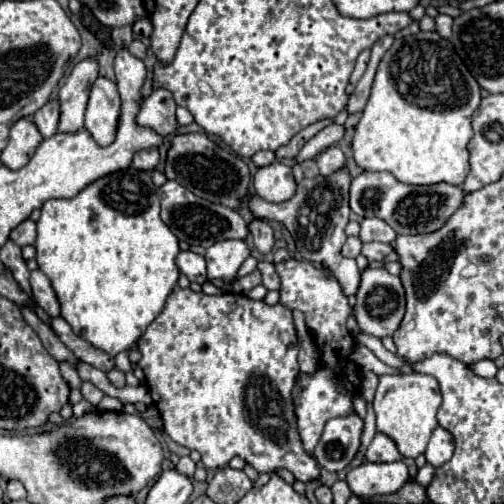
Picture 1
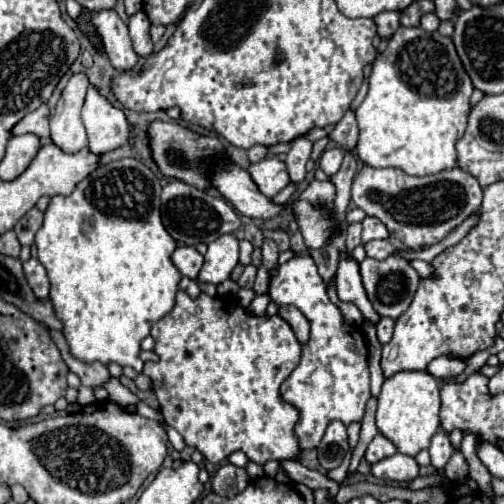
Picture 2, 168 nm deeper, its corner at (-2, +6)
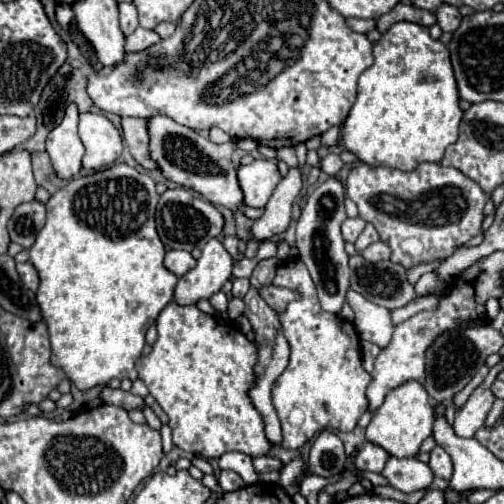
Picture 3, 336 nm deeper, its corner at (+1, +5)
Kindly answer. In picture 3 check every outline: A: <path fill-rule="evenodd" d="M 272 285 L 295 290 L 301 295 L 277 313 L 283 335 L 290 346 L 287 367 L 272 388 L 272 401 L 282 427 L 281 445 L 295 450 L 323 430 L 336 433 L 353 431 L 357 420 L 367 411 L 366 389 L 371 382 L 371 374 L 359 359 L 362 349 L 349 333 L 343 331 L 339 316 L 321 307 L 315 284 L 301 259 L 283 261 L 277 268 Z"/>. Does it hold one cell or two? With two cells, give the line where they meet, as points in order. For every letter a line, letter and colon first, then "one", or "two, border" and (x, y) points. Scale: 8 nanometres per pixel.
A: one

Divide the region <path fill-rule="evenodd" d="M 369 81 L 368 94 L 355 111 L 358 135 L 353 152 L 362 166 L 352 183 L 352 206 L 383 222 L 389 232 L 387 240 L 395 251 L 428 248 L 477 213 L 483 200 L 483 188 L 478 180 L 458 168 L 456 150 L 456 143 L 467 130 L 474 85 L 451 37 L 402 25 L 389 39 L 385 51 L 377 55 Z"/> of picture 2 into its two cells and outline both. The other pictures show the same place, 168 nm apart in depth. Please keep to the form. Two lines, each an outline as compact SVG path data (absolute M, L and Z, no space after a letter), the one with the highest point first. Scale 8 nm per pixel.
M400 25L398 30L391 36L383 53L377 55L369 77L370 86L368 94L364 98L362 104L355 111L358 127L357 143L355 145L354 154L358 157L358 162L362 165L372 166L374 168L399 168L410 176L428 176L438 174L443 170L453 170L458 167L458 152L456 143L464 137L467 130L467 121L471 111L470 96L475 88L470 79L470 75L466 73L466 69L462 65L461 58L458 57L456 48L454 47L451 37L442 36L440 32L428 32L421 27L404 27Z
M456 167L428 176L410 176L399 168L358 168L351 187L352 206L378 218L389 232L391 246L397 250L428 248L446 238L454 228L477 213L483 200L478 180Z

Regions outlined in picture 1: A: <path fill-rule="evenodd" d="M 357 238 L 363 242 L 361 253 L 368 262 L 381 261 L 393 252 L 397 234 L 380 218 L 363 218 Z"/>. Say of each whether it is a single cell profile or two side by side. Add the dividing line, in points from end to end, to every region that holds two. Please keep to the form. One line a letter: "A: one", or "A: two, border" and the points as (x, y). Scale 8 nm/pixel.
A: two, border (363, 243), (382, 241), (392, 245)

